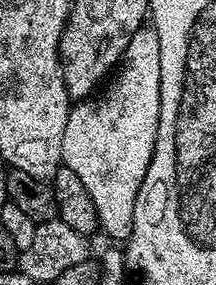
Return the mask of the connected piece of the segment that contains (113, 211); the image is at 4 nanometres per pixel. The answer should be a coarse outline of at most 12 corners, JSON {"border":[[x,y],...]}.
{"border":[[135,30],[106,92],[70,107],[62,165],[100,231],[131,234],[155,154],[156,30]]}

